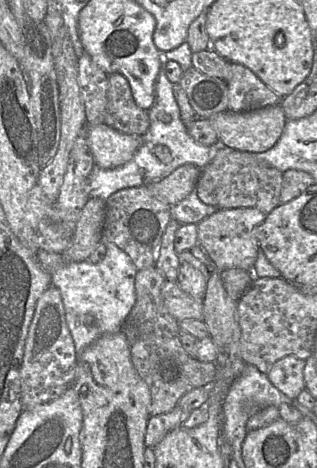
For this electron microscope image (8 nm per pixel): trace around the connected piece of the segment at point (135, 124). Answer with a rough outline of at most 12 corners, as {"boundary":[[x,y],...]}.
{"boundary":[[111,73],[104,123],[143,135],[149,116],[136,105],[127,79]]}

